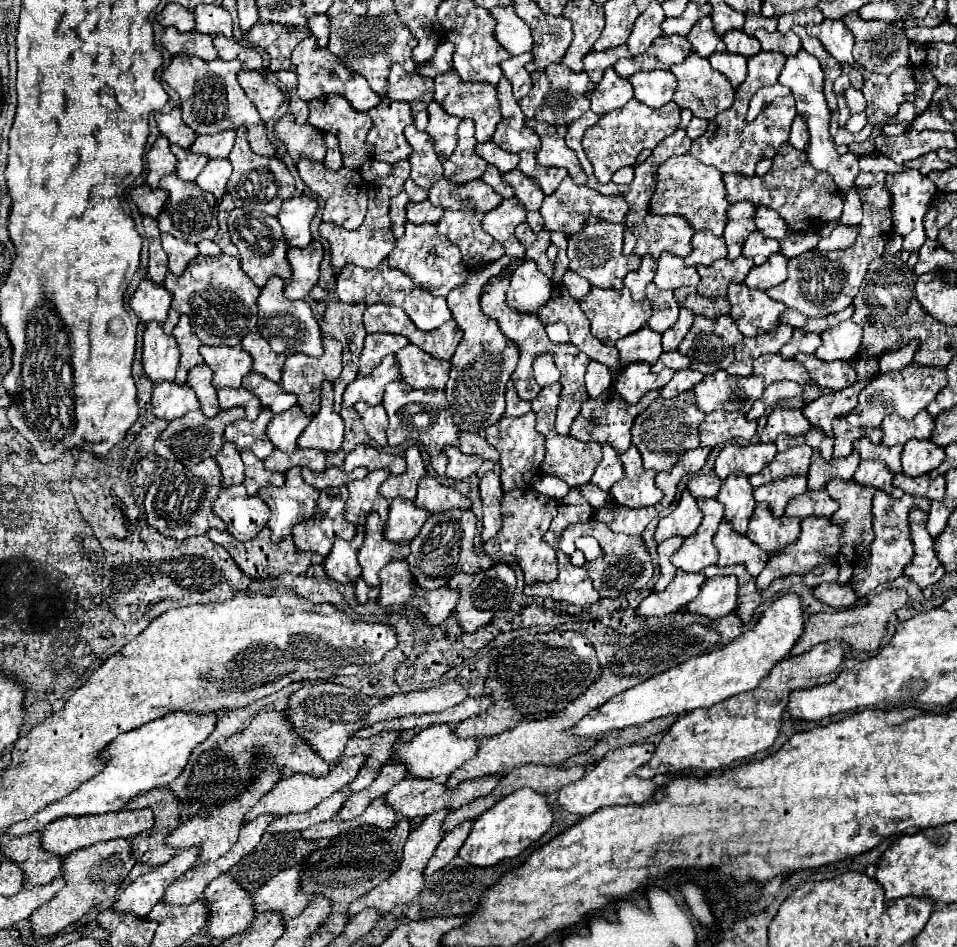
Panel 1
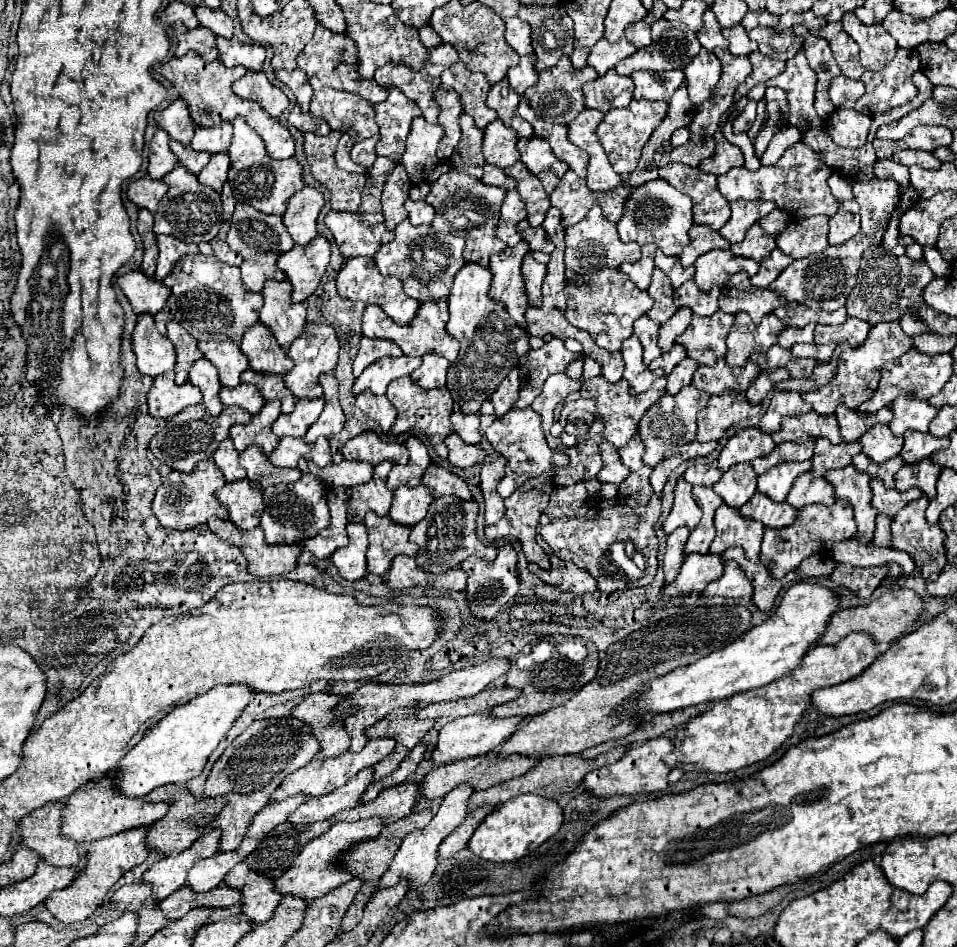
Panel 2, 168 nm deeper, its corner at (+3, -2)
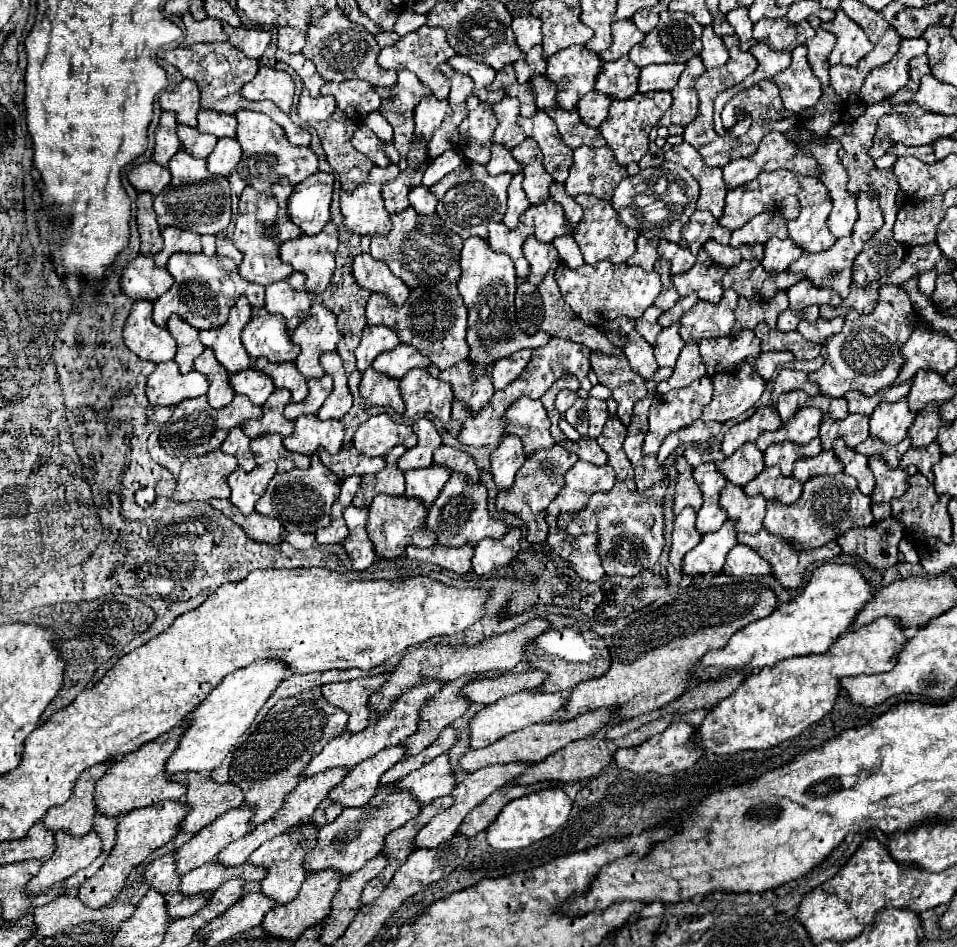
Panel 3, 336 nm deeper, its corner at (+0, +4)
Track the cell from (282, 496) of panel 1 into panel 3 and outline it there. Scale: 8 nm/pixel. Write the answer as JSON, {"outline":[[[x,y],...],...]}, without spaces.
{"outline":[[[312,454],[312,464],[308,470],[290,470],[284,474],[276,474],[264,496],[256,502],[256,512],[262,516],[272,516],[282,522],[288,532],[304,532],[314,534],[318,528],[330,524],[330,510],[340,492],[340,480],[318,460],[318,454]]]}

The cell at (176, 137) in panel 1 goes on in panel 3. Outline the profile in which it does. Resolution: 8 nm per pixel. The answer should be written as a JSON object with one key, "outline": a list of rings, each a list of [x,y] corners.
{"outline":[[[182,80],[172,92],[160,96],[160,108],[164,112],[174,112],[176,122],[196,128],[196,114],[200,110],[200,92],[192,80]]]}

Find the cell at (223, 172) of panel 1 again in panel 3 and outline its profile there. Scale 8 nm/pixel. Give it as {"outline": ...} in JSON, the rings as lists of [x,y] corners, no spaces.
{"outline":[[[220,138],[212,154],[206,158],[208,170],[218,176],[230,176],[230,172],[240,160],[240,154],[242,150],[236,138]]]}

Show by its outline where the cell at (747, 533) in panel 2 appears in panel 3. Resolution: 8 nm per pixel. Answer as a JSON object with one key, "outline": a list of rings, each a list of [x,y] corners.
{"outline":[[[728,482],[718,502],[720,508],[726,512],[726,518],[734,522],[736,532],[746,532],[746,534],[760,532],[766,508],[766,500],[762,500],[762,496],[746,498],[742,488],[734,488],[734,484]]]}

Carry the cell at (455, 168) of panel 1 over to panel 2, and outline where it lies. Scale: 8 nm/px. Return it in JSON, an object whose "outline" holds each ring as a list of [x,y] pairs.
{"outline":[[[465,112],[461,114],[459,122],[461,122],[463,136],[461,136],[461,142],[457,144],[457,148],[451,154],[451,164],[459,172],[481,178],[483,176],[483,164],[485,164],[485,158],[483,158],[483,152],[481,152],[483,130],[479,130],[475,126],[473,118]]]}

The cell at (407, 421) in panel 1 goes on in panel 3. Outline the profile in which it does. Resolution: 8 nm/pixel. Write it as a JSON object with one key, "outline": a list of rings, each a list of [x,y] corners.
{"outline":[[[414,368],[400,378],[400,392],[406,404],[404,418],[412,418],[416,414],[430,414],[432,418],[438,418],[454,438],[458,436],[458,422],[450,418],[450,406],[454,396],[448,382],[430,376],[426,370]]]}

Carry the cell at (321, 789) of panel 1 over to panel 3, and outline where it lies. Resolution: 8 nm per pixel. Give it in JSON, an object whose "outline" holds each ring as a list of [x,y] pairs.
{"outline":[[[426,682],[426,684],[422,684],[422,688],[412,688],[410,692],[402,694],[402,696],[394,702],[394,708],[392,708],[382,720],[374,722],[372,726],[368,726],[366,730],[362,730],[362,732],[358,732],[358,734],[348,734],[348,732],[344,732],[342,736],[334,738],[332,742],[328,742],[328,744],[324,746],[324,750],[322,750],[318,756],[314,756],[314,758],[310,760],[310,764],[302,770],[302,776],[314,776],[314,774],[324,772],[324,770],[328,770],[328,768],[348,768],[348,770],[350,770],[350,768],[358,766],[360,762],[368,760],[370,756],[378,754],[378,752],[384,750],[384,748],[400,746],[400,744],[402,744],[408,736],[412,736],[412,732],[416,730],[418,708],[420,708],[434,692],[438,692],[438,686],[442,686],[442,684],[438,684],[438,682]]]}

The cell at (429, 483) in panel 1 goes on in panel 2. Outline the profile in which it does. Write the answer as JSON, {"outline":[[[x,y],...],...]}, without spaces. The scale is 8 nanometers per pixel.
{"outline":[[[429,464],[429,468],[425,470],[421,482],[431,488],[435,498],[441,498],[441,496],[447,496],[447,494],[455,494],[461,500],[471,498],[467,482],[461,476],[445,470],[445,468],[437,466],[437,464]]]}

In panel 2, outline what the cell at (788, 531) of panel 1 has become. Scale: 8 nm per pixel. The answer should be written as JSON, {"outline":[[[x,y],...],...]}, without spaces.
{"outline":[[[753,494],[753,498],[741,506],[741,516],[759,520],[769,528],[783,528],[795,520],[797,510],[787,502],[771,502],[765,494]]]}

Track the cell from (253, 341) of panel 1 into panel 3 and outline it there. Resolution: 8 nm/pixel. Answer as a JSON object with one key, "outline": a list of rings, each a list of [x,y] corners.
{"outline":[[[264,310],[258,318],[252,318],[246,324],[242,332],[242,344],[254,360],[264,356],[274,364],[294,362],[300,352],[300,348],[290,340],[282,316],[268,314]]]}

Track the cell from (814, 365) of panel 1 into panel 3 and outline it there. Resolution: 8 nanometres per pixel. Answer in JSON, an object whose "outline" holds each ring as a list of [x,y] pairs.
{"outline":[[[818,318],[816,324],[806,324],[802,320],[798,324],[798,332],[814,344],[824,344],[826,338],[830,338],[842,330],[842,324],[844,324],[844,320],[822,320],[822,318]]]}

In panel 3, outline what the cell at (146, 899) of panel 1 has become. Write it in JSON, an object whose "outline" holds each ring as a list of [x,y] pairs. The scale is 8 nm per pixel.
{"outline":[[[250,806],[234,808],[218,816],[212,824],[206,826],[206,830],[200,830],[198,834],[194,834],[190,842],[186,842],[182,848],[174,852],[176,874],[184,876],[194,868],[200,868],[202,864],[212,862],[224,846],[238,840],[246,832],[250,832],[252,814],[254,814],[254,808]]]}

